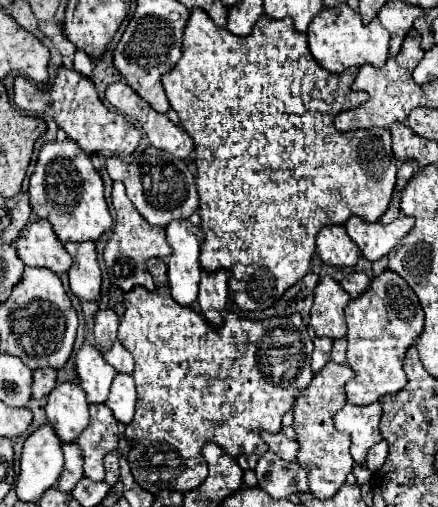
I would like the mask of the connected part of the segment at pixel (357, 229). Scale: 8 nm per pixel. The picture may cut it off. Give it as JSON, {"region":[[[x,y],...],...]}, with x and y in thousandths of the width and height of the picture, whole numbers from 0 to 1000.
{"region":[[[913,422],[890,442],[872,442],[868,434],[836,438],[822,426],[804,426],[804,430],[795,430],[785,450],[790,450],[795,465],[817,481],[826,501],[845,517],[854,517],[854,513],[881,505],[909,481],[927,465],[927,458],[936,458],[941,442],[945,442],[945,430],[922,426],[922,422]]]}

